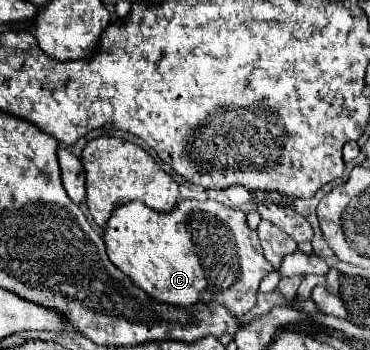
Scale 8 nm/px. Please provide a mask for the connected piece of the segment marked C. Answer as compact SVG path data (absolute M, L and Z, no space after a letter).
M182 200L172 212L154 212L144 202L128 202L120 206L104 232L106 250L114 266L122 268L142 290L154 300L178 306L192 306L194 302L216 302L230 310L236 318L256 306L256 292L262 278L274 272L274 266L266 262L262 246L254 230L246 224L246 214L238 208L228 208L212 200Z

